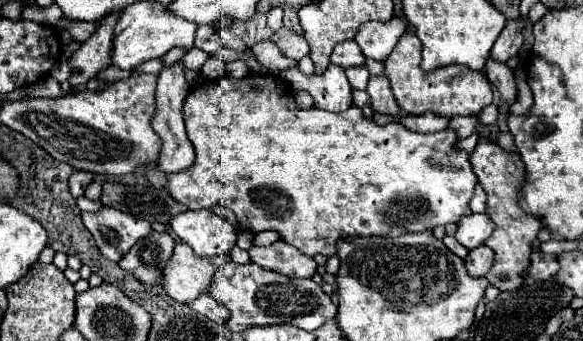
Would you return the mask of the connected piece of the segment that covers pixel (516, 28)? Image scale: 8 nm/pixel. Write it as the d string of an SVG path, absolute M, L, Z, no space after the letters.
M510 20L502 34L498 36L494 48L492 48L492 58L496 62L502 62L506 64L510 58L518 56L522 44L524 44L524 36L522 36L522 26L524 26L524 20Z

